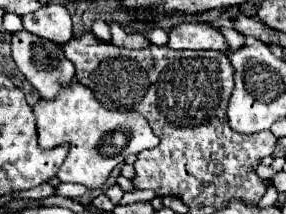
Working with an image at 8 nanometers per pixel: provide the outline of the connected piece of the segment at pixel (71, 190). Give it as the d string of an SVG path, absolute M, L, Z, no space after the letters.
M57 184L55 186L55 196L67 196L67 198L79 198L87 192L85 186L81 184Z

